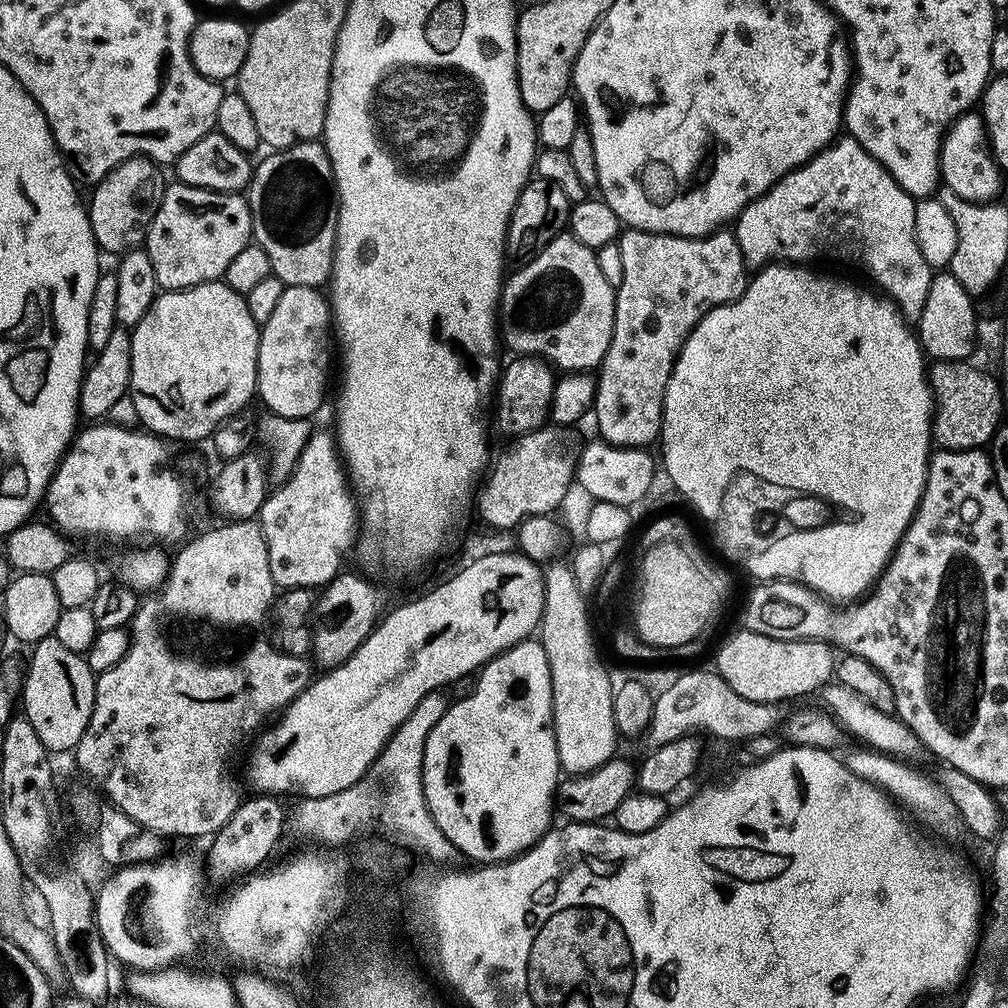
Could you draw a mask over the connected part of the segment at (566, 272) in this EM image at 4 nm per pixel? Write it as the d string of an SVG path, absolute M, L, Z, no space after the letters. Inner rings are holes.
M555 238L541 247L539 251L531 257L533 259L525 268L520 268L512 277L509 275L503 281L502 291L500 293L500 302L498 305L498 336L504 344L509 348L509 353L519 354L521 356L534 356L547 362L553 369L559 370L561 373L567 374L570 372L588 372L589 370L599 369L604 363L604 355L613 340L612 331L614 330L614 322L616 321L616 289L606 282L606 278L602 276L602 271L599 269L597 253L593 249L583 245L582 242L575 238Z

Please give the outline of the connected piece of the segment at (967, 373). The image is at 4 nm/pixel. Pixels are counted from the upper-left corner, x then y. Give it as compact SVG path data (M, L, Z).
M966 360L935 361L928 372L933 396L933 443L943 451L981 449L991 441L1000 424L998 418L1003 409L1001 383L968 363Z

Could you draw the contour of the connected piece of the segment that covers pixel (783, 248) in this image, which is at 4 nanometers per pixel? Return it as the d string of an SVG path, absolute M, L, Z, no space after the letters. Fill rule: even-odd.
M844 134L835 142L829 144L823 152L819 152L817 156L812 157L807 164L801 164L800 167L795 168L793 172L788 172L780 180L777 180L767 192L763 192L761 196L750 201L750 203L741 210L740 215L737 216L734 221L734 235L742 252L745 265L752 270L759 270L765 267L769 262L775 261L777 258L784 262L804 262L800 260L812 260L815 256L822 255L823 252L829 252L832 256L841 256L844 260L856 259L857 262L889 292L887 295L891 297L895 307L899 309L905 317L916 318L919 317L922 306L926 302L928 286L934 275L933 265L926 262L924 255L920 252L920 244L916 240L916 206L917 201L913 196L906 190L902 190L902 188L894 182L892 175L889 174L853 136Z

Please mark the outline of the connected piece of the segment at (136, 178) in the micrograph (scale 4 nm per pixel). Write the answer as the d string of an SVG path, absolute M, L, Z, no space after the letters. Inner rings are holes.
M147 158L124 160L95 185L92 204L87 205L88 221L96 239L96 247L105 253L123 254L139 249L145 243L148 227L164 196L166 179L161 165Z

